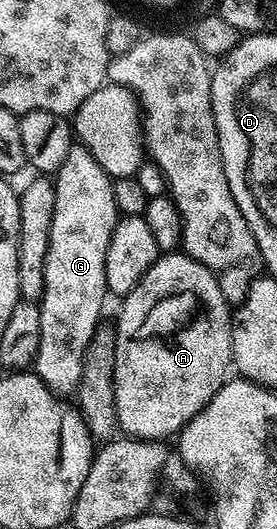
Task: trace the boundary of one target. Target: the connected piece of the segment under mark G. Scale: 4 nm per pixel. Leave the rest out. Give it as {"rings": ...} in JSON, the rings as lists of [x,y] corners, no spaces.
{"rings":[[[81,142],[71,143],[68,158],[64,158],[53,181],[56,206],[52,214],[52,230],[44,266],[44,290],[40,301],[40,346],[32,368],[56,394],[70,394],[82,383],[84,354],[88,350],[95,328],[103,319],[102,307],[106,304],[106,296],[108,297],[106,286],[108,242],[112,238],[112,230],[118,225],[120,213],[114,197],[114,180]]]}

